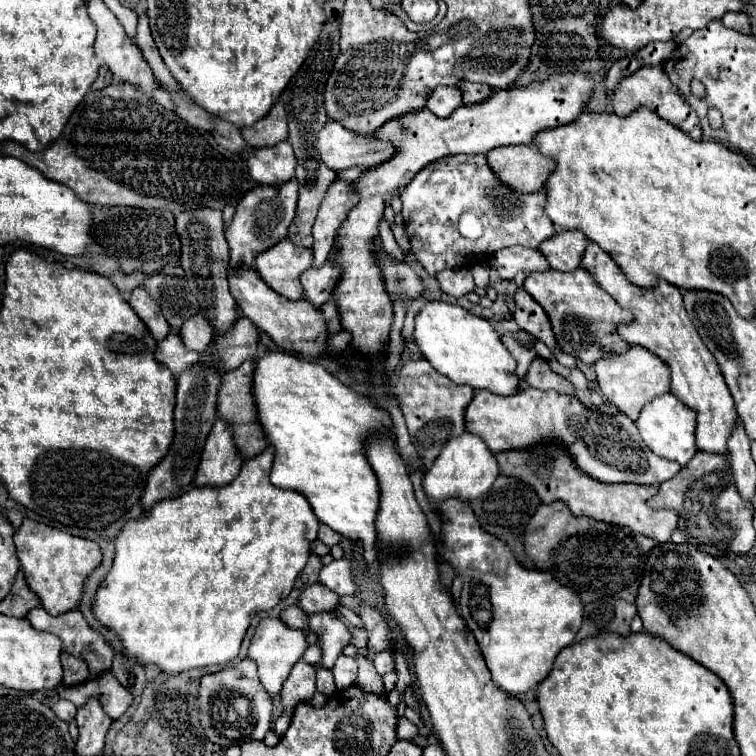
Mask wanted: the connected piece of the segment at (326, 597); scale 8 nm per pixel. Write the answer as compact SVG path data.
M315 583L311 587L307 587L299 599L299 607L303 611L311 613L319 613L319 611L335 611L339 605L339 595L335 595L335 591L323 587L321 583Z

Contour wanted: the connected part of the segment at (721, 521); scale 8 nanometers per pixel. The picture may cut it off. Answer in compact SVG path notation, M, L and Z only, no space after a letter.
M699 451L675 479L659 487L659 493L649 501L655 509L673 509L679 515L679 529L689 531L689 543L699 551L725 557L727 553L745 555L755 545L753 503L735 495L735 479L725 455Z

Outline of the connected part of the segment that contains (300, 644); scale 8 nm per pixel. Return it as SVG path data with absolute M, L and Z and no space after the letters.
M275 617L261 619L261 623L259 623L259 627L251 639L249 657L257 663L261 683L269 695L273 695L277 699L277 695L279 695L283 683L287 681L293 665L303 657L305 649L307 649L307 633L293 629L293 627L287 627L287 623L283 623L281 619L275 619Z

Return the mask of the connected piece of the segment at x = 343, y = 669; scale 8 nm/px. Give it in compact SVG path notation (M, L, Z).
M341 655L341 657L335 661L333 675L335 675L335 685L337 685L337 689L347 689L347 687L355 685L355 679L357 679L357 661L355 661L353 657Z

